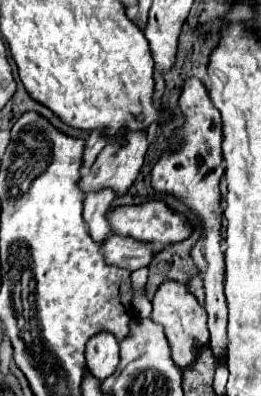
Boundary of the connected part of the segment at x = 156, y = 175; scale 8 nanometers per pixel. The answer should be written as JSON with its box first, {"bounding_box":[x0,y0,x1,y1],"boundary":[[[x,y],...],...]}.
{"bounding_box":[151,78,227,360],"boundary":[[[189,78],[185,82],[185,88],[179,98],[179,106],[185,114],[185,124],[179,130],[183,134],[183,144],[177,152],[165,154],[153,168],[151,184],[159,192],[169,192],[177,198],[181,198],[199,218],[203,226],[201,240],[193,246],[191,256],[199,268],[199,274],[205,284],[205,310],[209,314],[207,328],[211,332],[209,348],[213,356],[219,360],[227,352],[227,304],[223,294],[223,280],[225,280],[225,262],[223,262],[223,218],[221,218],[221,206],[219,206],[219,180],[223,176],[223,156],[221,156],[221,116],[219,110],[213,106],[209,92],[197,78]]]}

